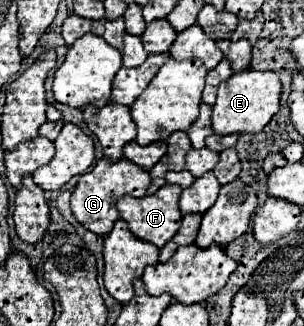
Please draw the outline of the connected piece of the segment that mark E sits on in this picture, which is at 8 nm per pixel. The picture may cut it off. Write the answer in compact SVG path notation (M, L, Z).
M242 71L232 75L222 87L218 87L216 105L212 107L212 129L218 135L242 135L262 131L280 109L282 83L272 71Z

